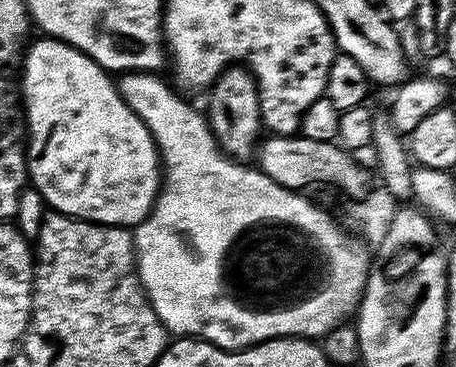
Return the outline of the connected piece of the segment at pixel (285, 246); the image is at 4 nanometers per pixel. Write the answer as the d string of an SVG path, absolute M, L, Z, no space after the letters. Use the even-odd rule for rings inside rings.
M130 71L121 74L115 80L115 85L116 92L122 97L122 101L126 101L128 108L146 125L146 129L152 135L152 140L156 142L156 150L160 152L162 164L160 194L157 195L156 203L152 206L152 211L148 217L134 228L134 250L136 253L136 274L140 276L140 284L144 286L144 292L148 295L154 313L158 313L164 330L176 337L205 339L207 343L213 343L214 346L221 347L224 351L244 351L248 347L265 343L271 339L299 337L316 341L329 335L334 328L341 326L347 320L344 318L348 314L349 318L360 306L360 299L364 296L364 287L368 284L368 274L371 271L372 255L369 248L359 238L356 238L357 240L348 239L347 233L322 208L315 207L304 196L304 193L278 185L265 171L261 171L259 166L237 161L226 155L224 150L216 144L216 138L212 136L212 128L209 127L207 118L201 112L199 115L186 100L182 99L184 97L173 90L171 86L168 88L159 79L160 77L159 74L151 71ZM240 227L242 227L242 233L238 235L238 245L228 245L228 239L232 239L232 235L236 235L236 231L240 231ZM220 251L224 257L222 265L220 265ZM220 279L226 283L224 291L220 291ZM270 299L276 307L273 311L255 311Z

